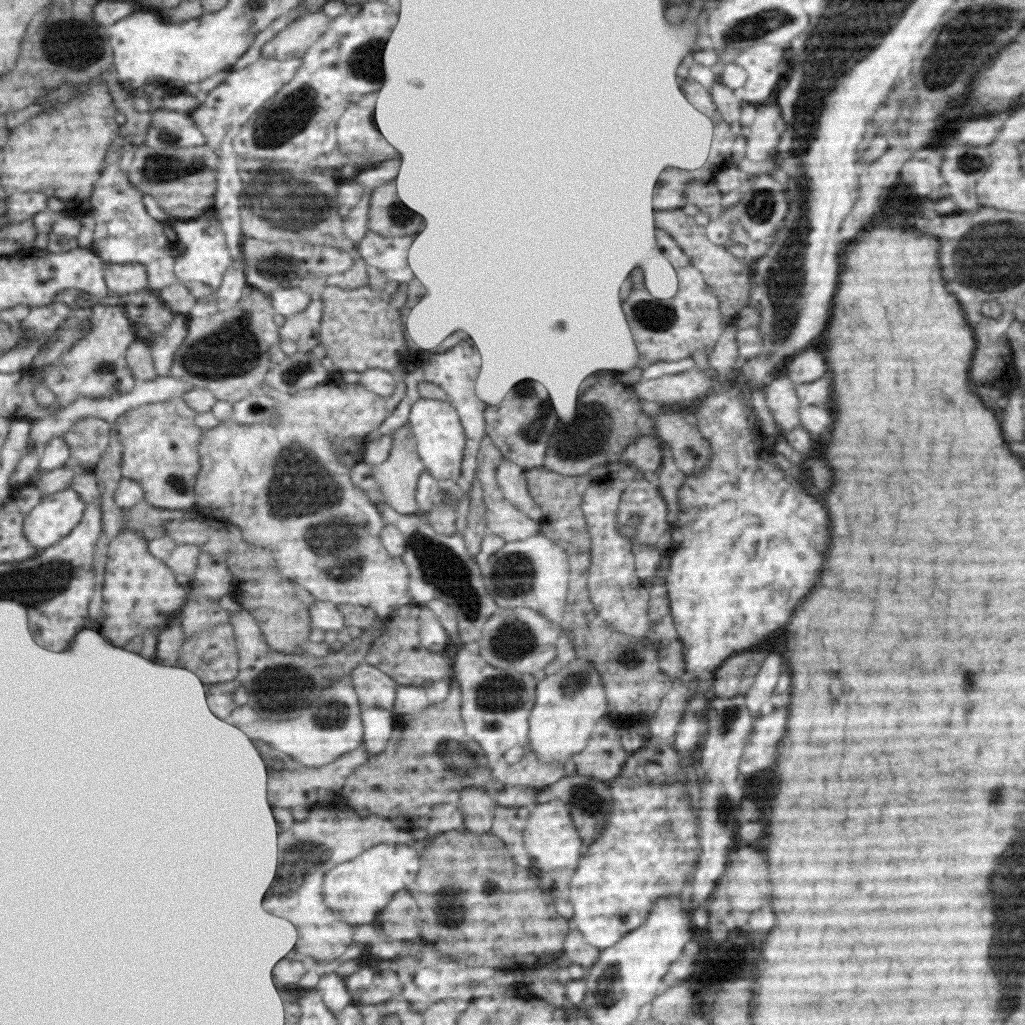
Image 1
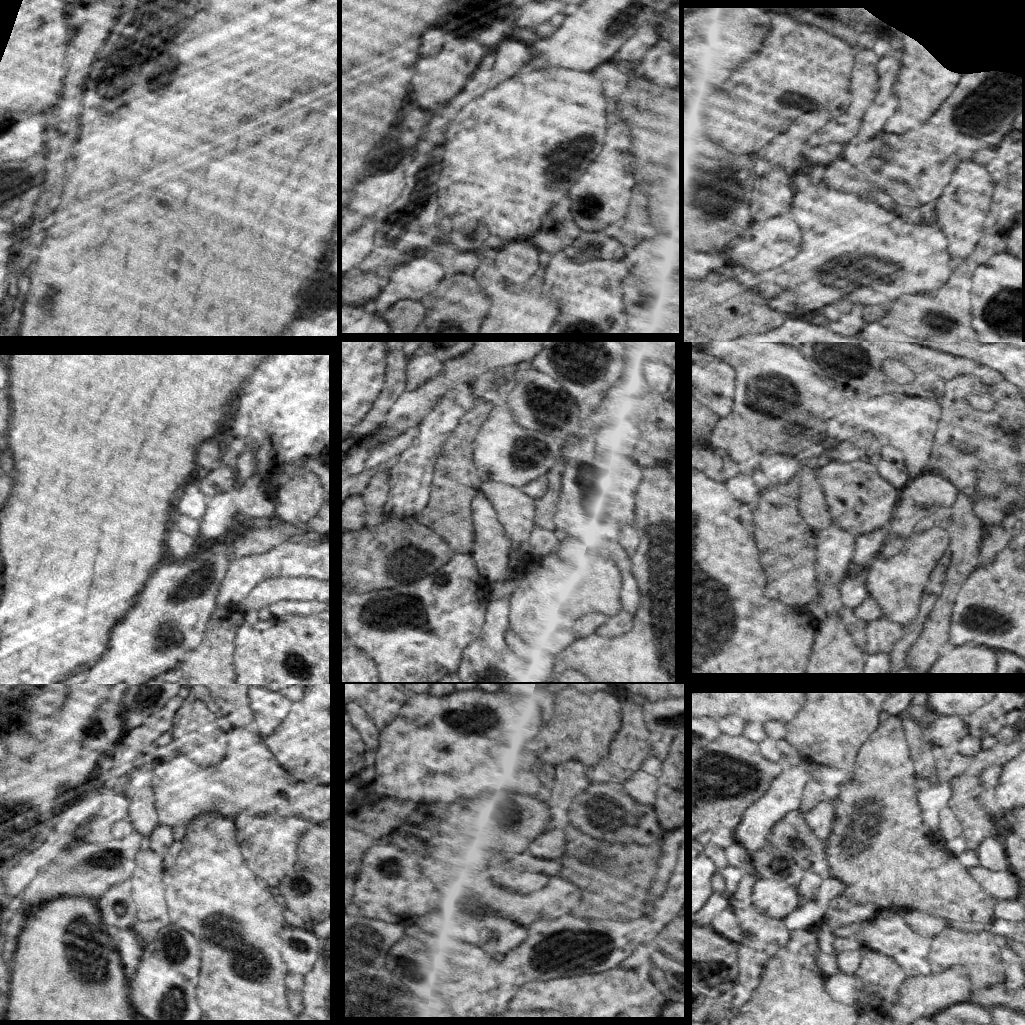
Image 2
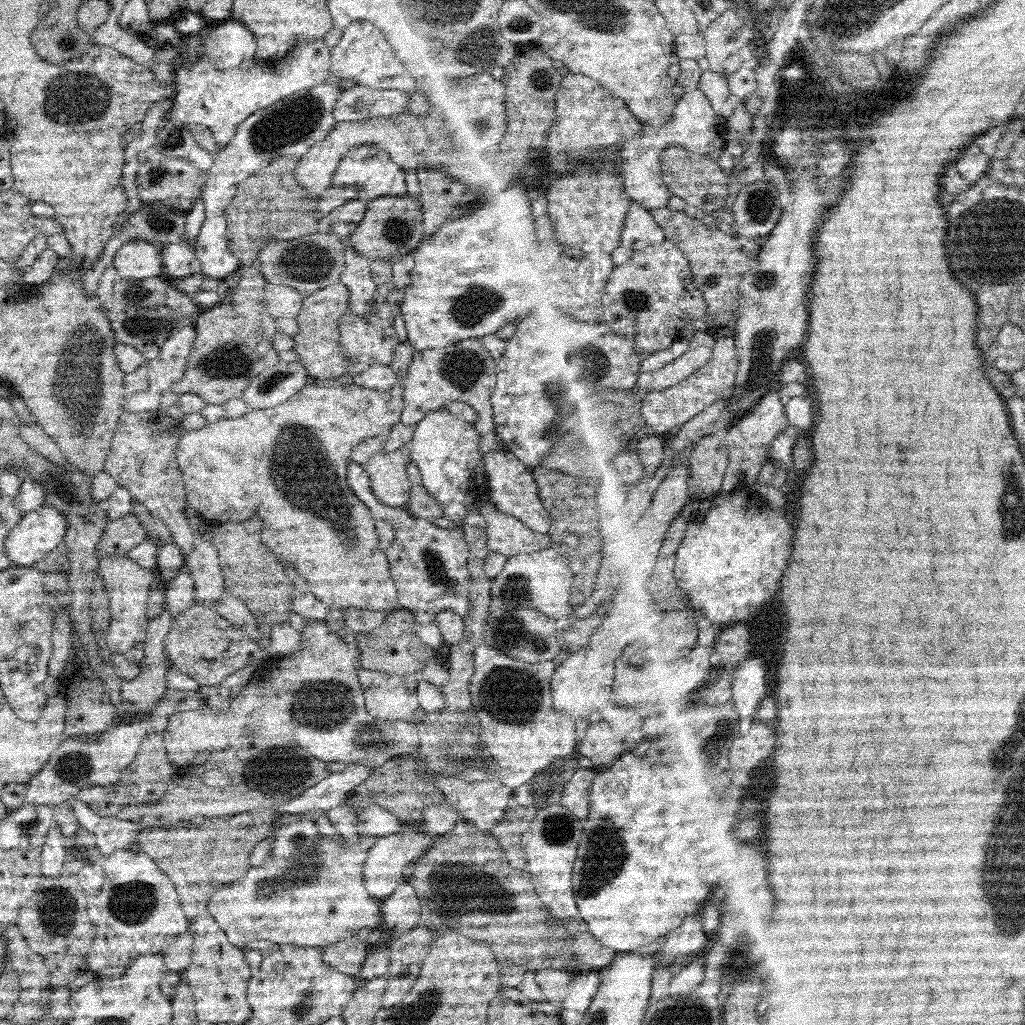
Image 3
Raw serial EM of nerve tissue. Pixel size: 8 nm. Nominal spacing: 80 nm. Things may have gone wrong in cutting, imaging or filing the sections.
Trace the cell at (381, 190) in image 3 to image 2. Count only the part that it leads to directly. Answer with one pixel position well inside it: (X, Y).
(515, 880)

